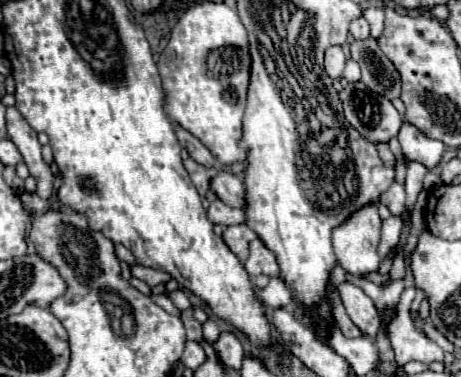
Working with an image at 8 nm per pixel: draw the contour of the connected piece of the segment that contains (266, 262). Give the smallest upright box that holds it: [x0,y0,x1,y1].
[245,239,279,277]

